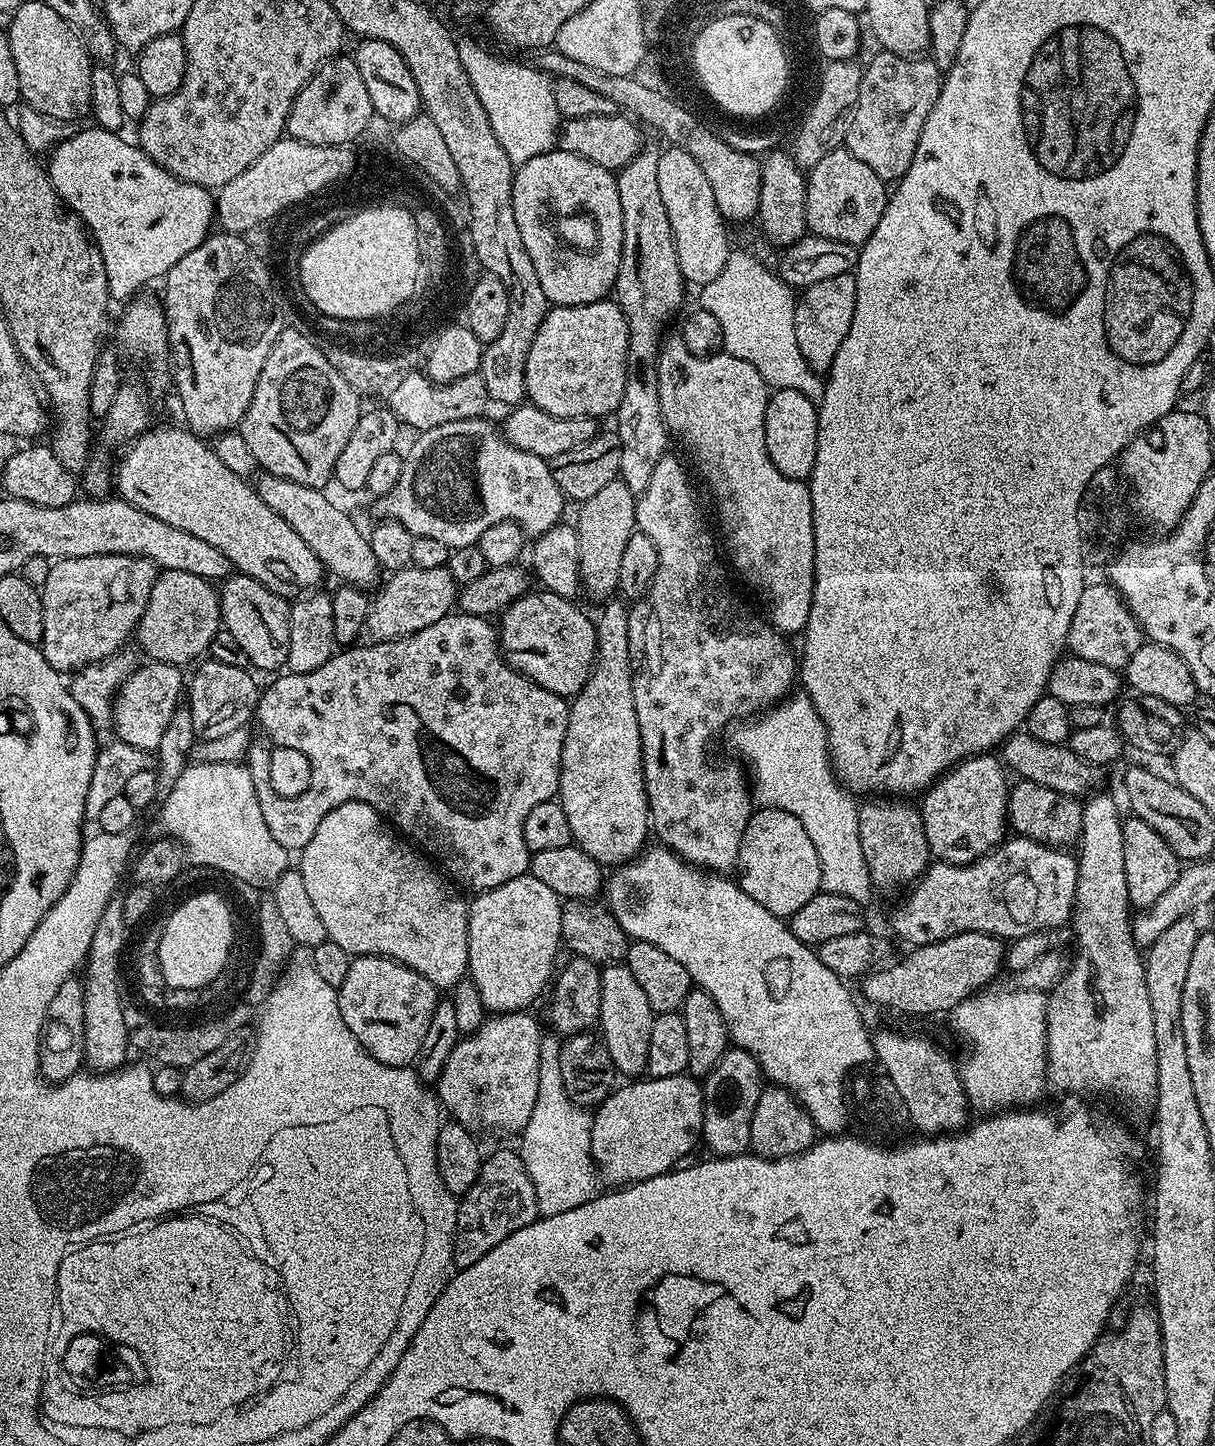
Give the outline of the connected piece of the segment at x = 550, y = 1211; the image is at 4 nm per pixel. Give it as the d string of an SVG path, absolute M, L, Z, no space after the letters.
M541 1055L538 1098L534 1102L530 1122L522 1133L524 1141L518 1145L526 1174L530 1174L530 1182L534 1182L541 1217L574 1210L592 1199L597 1191L598 1173L592 1158L592 1118L593 1113L589 1109L578 1107L566 1094L559 1055Z

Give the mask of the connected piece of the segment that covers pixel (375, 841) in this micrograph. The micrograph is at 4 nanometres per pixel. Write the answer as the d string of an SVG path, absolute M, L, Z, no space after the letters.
M351 800L330 810L330 814L318 822L314 838L310 838L298 859L298 870L326 925L328 939L338 942L342 950L353 957L388 956L422 974L438 990L451 990L459 980L465 979L468 971L468 904L444 885L445 877L411 843L401 839L369 804Z

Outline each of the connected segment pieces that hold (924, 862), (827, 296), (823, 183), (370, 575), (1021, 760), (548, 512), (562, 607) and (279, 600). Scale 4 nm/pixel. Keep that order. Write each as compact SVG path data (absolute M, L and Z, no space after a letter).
M872 798L869 804L859 805L858 838L861 839L862 855L869 870L873 889L884 892L896 892L900 884L911 886L923 876L930 863L930 853L926 842L926 830L920 817L919 807L915 803L907 804L904 798Z
M853 273L840 274L816 282L801 291L795 308L795 338L802 358L817 374L827 373L853 321L857 300L857 282Z
M843 146L835 148L830 154L826 154L826 158L822 158L822 162L818 162L818 166L811 168L806 176L806 183L806 222L811 235L863 246L870 234L874 234L874 226L878 226L882 218L890 192L889 189L884 189L887 188L885 181L880 180L878 174L874 174L874 170L866 166L866 162L858 162L858 158L854 158L854 154L850 154Z
M264 472L255 481L254 487L262 502L266 502L266 506L270 506L274 514L286 518L286 526L290 526L290 530L294 530L298 538L302 538L302 542L310 546L310 550L314 550L320 563L331 575L333 572L340 582L361 590L375 589L381 583L382 569L378 558L374 558L374 550L370 550L366 532L330 497L324 496L328 494L319 488L307 488L298 482L290 482L272 472Z
M1027 730L1013 732L1004 741L998 756L1005 769L1009 773L1017 772L1020 780L1032 780L1038 786L1053 788L1067 796L1084 798L1101 787L1101 769L1097 765L1082 762L1064 744L1046 744L1034 738Z
M488 418L446 422L446 426L431 428L415 437L412 449L404 460L404 469L394 490L379 497L380 516L385 520L399 520L413 536L434 538L446 542L449 550L479 545L482 534L496 524L511 520L520 525L529 537L537 538L561 523L566 497L554 478L549 461L538 454L518 450L504 437Z
M532 590L509 604L499 620L498 639L509 666L556 696L571 698L584 689L596 662L596 625L576 602L549 591Z
M245 574L229 576L223 581L219 594L223 631L229 632L238 641L238 646L242 646L249 665L253 669L261 668L264 672L272 673L283 669L290 654L292 609L289 601Z

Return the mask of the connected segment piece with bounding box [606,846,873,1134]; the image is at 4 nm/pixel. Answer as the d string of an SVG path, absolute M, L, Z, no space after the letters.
M663 846L655 847L652 849L649 847L647 851L637 856L636 859L619 865L613 871L616 873L613 876L611 873L607 877L606 896L608 892L608 900L606 900L606 904L612 916L620 924L625 934L633 941L641 940L642 942L657 944L662 950L666 950L666 954L670 954L670 958L674 958L674 962L682 962L682 966L686 966L693 985L704 989L704 991L710 994L710 998L714 998L714 1002L718 1002L718 1010L722 1014L722 1018L726 1018L728 1023L728 1035L731 1043L737 1048L746 1049L751 1056L755 1056L758 1063L760 1063L760 1071L764 1073L765 1077L769 1081L775 1082L779 1087L784 1088L787 1092L791 1092L796 1097L796 1101L808 1111L810 1118L821 1133L843 1133L845 1131L844 1123L848 1120L848 1112L844 1109L846 1082L840 1077L840 1072L844 1072L844 1068L849 1062L860 1060L864 1065L867 1065L873 1059L872 1036L870 1032L864 1029L864 1020L860 1017L860 1012L856 1009L856 1004L852 1001L852 996L848 993L847 986L844 985L847 983L841 977L836 976L834 970L830 970L823 964L819 955L809 945L803 944L792 933L791 927L781 917L770 914L770 910L766 910L766 906L758 906L758 902L754 902L754 898L750 898L750 894L742 891L735 879L729 878L724 874L717 874L698 868L696 865L690 864L680 856L677 856L669 848Z

